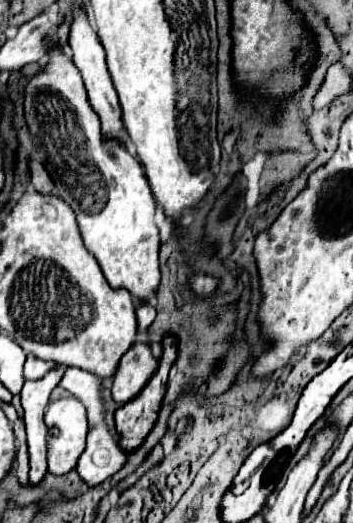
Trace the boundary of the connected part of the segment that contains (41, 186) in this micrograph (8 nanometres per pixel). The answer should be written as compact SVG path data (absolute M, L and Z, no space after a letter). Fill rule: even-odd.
M32 159L28 163L28 169L30 169L30 179L32 179L32 185L36 191L40 191L40 193L52 193L54 191L54 183L52 183L48 171L40 163L36 163Z

